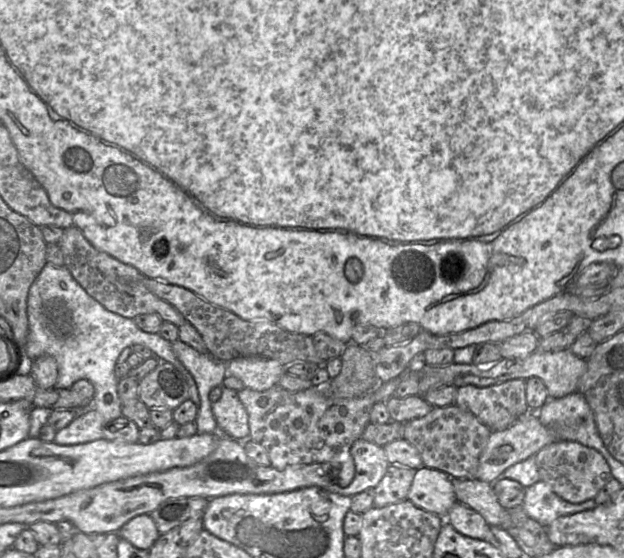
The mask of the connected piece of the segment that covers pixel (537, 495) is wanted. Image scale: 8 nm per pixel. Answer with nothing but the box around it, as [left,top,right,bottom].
[522,481,597,526]

